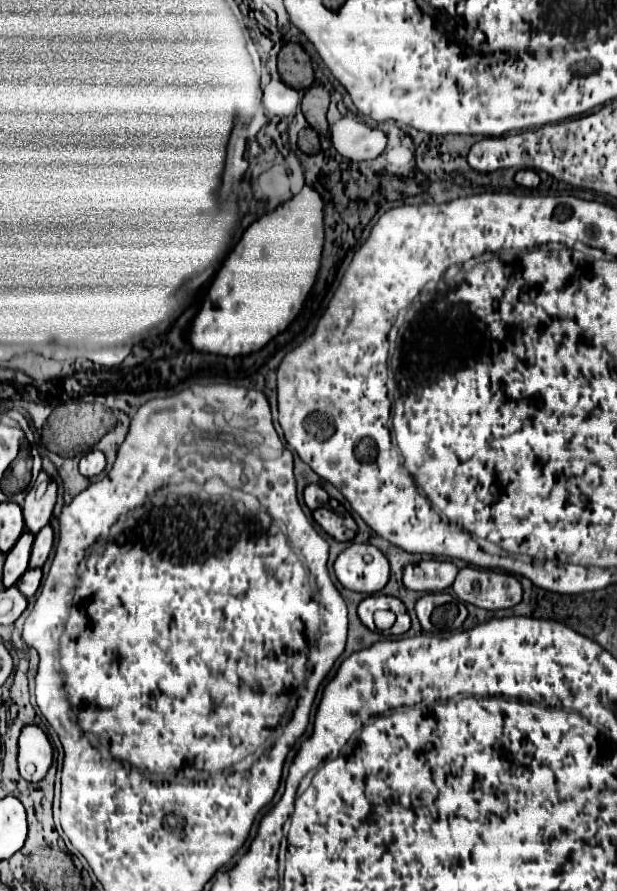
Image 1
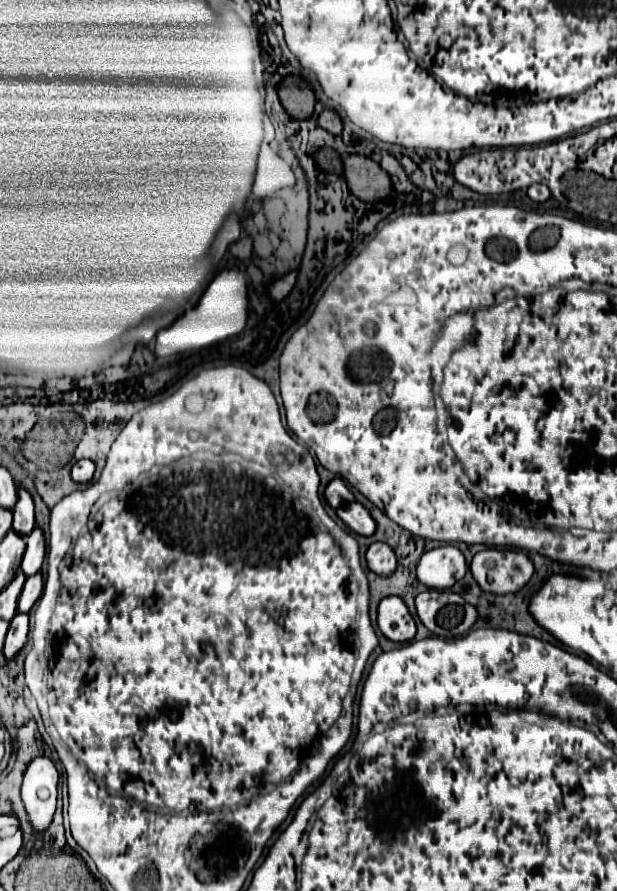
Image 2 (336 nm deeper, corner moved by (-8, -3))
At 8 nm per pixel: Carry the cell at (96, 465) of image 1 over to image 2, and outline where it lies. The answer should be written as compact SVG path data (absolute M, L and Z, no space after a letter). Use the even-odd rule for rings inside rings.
M81 459L81 461L77 461L77 463L73 465L73 469L71 469L71 479L73 479L75 483L87 483L87 481L91 481L93 471L95 471L95 463L89 461L89 459Z

